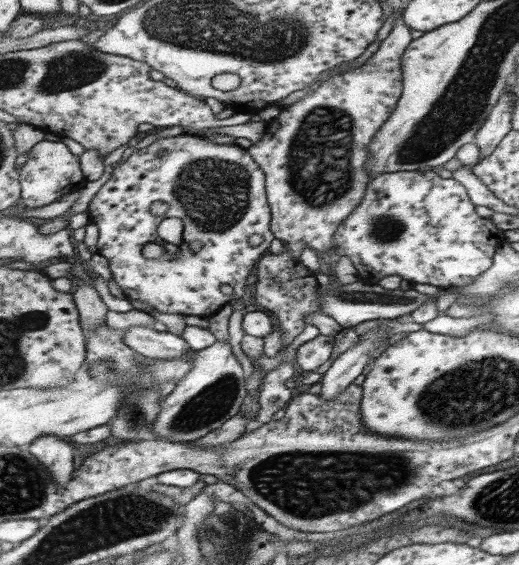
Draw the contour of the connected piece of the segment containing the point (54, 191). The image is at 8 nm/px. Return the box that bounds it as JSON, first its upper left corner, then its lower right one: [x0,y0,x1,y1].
[20,139,87,210]

